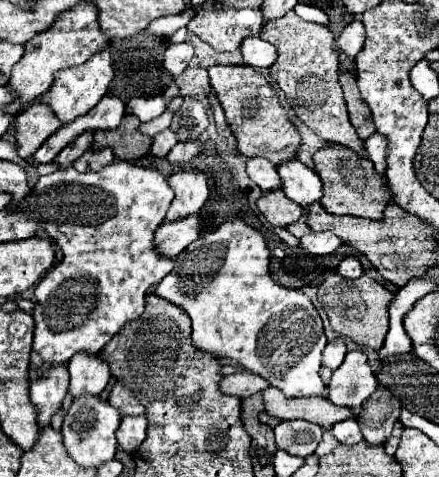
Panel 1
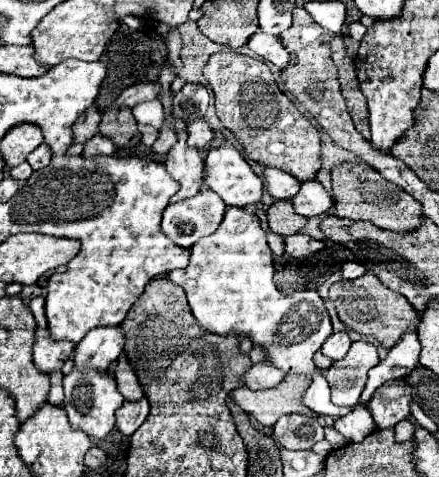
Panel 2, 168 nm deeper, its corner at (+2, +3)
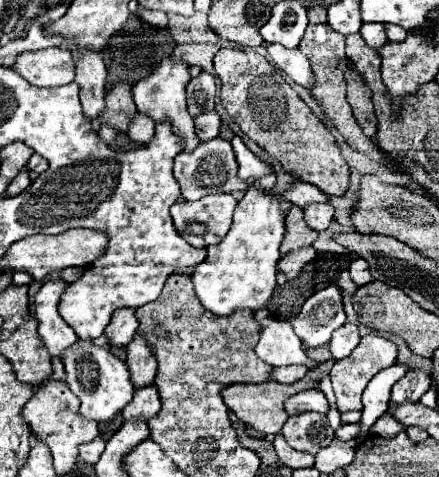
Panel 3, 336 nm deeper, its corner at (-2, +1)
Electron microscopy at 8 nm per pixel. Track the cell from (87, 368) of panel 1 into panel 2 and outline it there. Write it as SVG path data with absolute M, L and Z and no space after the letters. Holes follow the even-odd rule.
M104 326L104 328L96 328L92 332L88 332L80 344L76 344L76 368L94 368L100 372L106 372L110 362L114 362L120 352L124 348L124 334L120 326Z

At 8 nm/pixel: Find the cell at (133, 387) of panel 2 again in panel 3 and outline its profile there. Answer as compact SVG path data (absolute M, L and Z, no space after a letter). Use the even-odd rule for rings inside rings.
M136 334L134 342L126 346L126 354L128 354L126 366L134 388L138 390L138 388L150 386L156 374L156 358L152 356L152 350L148 348L148 344L140 334Z

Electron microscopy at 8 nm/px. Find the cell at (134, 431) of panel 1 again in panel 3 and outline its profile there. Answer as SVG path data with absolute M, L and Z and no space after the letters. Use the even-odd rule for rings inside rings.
M154 386L136 390L132 402L122 410L124 420L150 420L160 410L160 398Z

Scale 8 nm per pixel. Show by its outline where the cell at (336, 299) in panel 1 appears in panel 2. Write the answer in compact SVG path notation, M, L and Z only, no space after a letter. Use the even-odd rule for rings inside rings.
M366 272L364 276L356 278L356 280L340 280L340 282L332 284L330 298L336 304L336 312L338 312L340 320L350 330L354 330L358 334L372 334L386 348L392 348L394 344L398 344L402 340L404 332L416 332L418 322L420 322L420 314L410 306L406 296L386 288L370 272ZM360 298L364 298L364 300L360 300Z

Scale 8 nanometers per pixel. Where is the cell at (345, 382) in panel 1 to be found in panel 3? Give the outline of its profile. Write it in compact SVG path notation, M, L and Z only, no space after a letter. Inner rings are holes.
M364 336L360 340L360 344L352 350L352 354L344 360L336 360L332 370L330 370L330 380L332 380L332 388L336 394L336 406L338 412L348 412L348 410L362 410L362 402L360 396L366 388L366 384L384 368L396 364L396 354L398 348L396 344L392 344L390 340L382 338L382 336Z

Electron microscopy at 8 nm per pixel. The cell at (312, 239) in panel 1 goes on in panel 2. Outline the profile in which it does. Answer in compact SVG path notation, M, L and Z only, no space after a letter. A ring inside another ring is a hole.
M294 234L294 236L288 236L286 240L284 240L284 244L286 244L286 256L290 256L290 258L304 258L304 256L308 256L308 254L314 254L314 252L318 252L318 250L322 250L324 248L324 242L318 242L318 240L314 240L314 238L310 238L310 236L304 236L304 234Z

